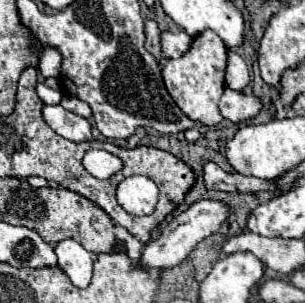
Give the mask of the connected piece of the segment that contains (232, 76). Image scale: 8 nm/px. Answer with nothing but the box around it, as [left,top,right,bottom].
[225,52,251,90]

